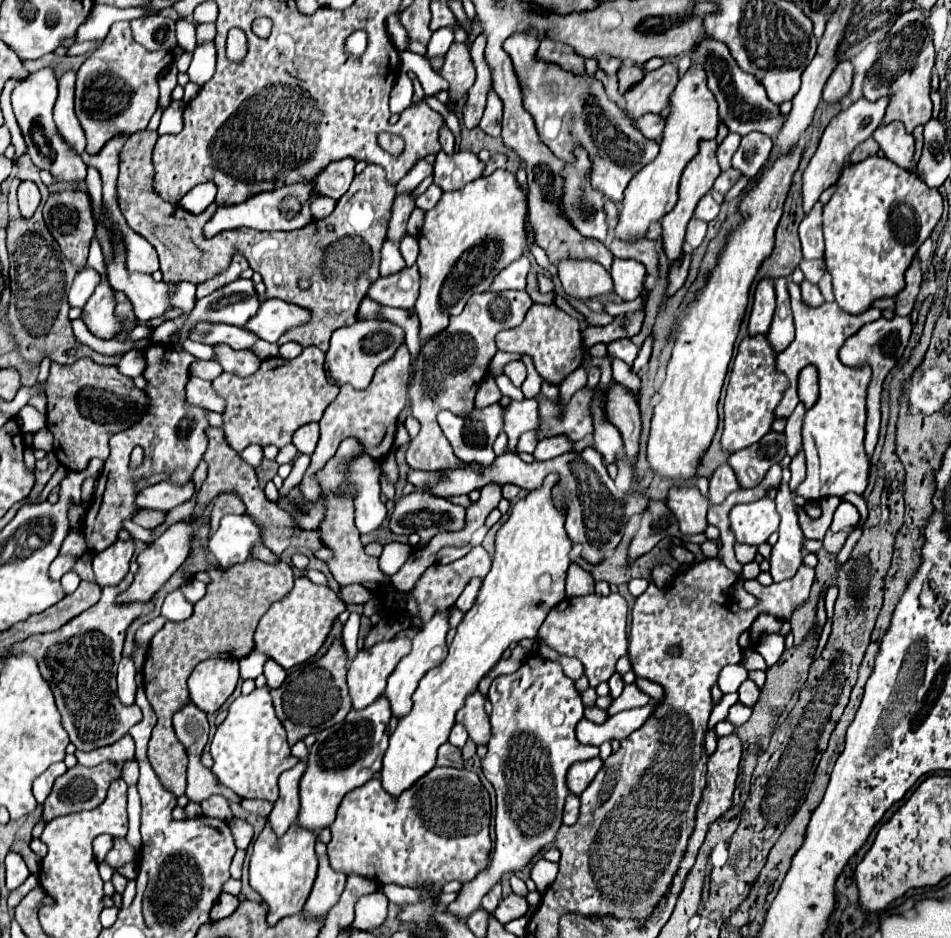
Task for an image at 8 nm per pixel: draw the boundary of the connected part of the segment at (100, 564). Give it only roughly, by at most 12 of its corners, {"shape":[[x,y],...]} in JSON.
{"shape":[[133,537],[93,559],[101,587],[119,583],[135,553]]}

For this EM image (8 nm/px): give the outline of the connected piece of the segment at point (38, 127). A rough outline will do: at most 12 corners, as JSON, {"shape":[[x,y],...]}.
{"shape":[[53,69],[11,95],[27,153],[55,181],[81,183],[87,165],[59,135]]}

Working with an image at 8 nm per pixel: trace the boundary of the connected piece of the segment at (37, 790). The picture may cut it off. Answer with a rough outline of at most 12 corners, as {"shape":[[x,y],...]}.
{"shape":[[53,763],[33,781],[33,795],[41,805],[51,793],[51,783],[67,771],[65,763]]}

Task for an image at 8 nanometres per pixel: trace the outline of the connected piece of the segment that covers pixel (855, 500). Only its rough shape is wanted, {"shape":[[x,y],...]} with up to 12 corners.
{"shape":[[849,492],[841,500],[848,501],[857,508],[861,526],[868,517],[865,498]]}

